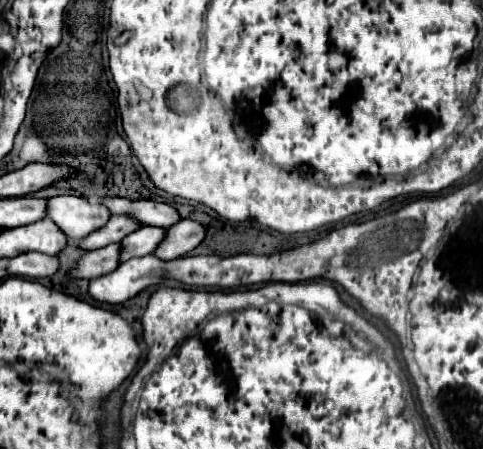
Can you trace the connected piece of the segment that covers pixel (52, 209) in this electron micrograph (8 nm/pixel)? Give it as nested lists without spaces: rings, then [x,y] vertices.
[[[57,196],[47,200],[47,214],[67,238],[83,238],[109,220],[109,210],[97,202],[75,196]]]

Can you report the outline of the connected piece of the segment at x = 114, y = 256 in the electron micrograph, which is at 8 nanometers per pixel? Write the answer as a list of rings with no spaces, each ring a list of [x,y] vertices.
[[[109,244],[105,248],[85,252],[69,270],[69,278],[93,280],[101,274],[107,274],[109,270],[115,270],[119,266],[119,248],[119,244]]]

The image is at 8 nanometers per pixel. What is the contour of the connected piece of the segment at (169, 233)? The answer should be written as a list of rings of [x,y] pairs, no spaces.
[[[183,218],[173,226],[165,228],[165,238],[157,244],[153,256],[161,260],[175,260],[193,250],[195,246],[199,246],[203,238],[205,238],[205,228],[195,220]]]

